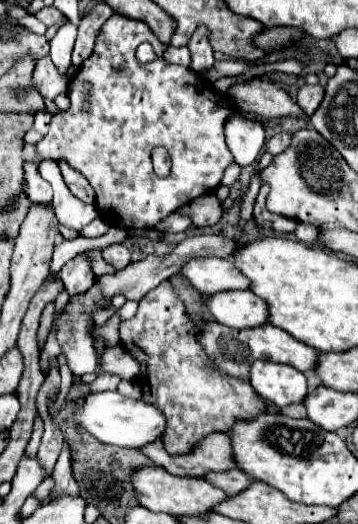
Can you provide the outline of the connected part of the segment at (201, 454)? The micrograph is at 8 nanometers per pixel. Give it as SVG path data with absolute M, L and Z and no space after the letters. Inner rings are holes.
M209 434L203 444L187 456L169 456L161 442L141 448L141 452L175 476L205 478L209 472L227 472L235 468L235 460L231 456L231 438L225 434Z

